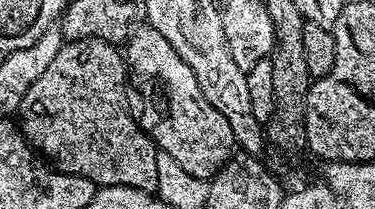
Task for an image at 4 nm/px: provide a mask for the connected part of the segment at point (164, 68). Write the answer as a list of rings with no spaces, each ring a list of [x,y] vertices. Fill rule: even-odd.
[[[143,24],[130,35],[124,46],[124,57],[128,67],[128,78],[142,93],[146,103],[142,106],[140,125],[150,135],[165,157],[176,160],[184,172],[197,178],[211,179],[232,157],[236,143],[232,128],[212,104],[200,92],[200,84],[180,60],[180,52],[160,36],[150,25]]]

